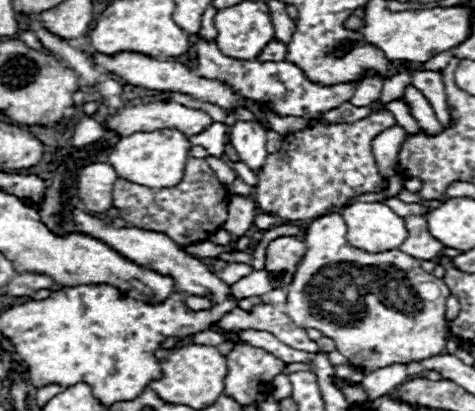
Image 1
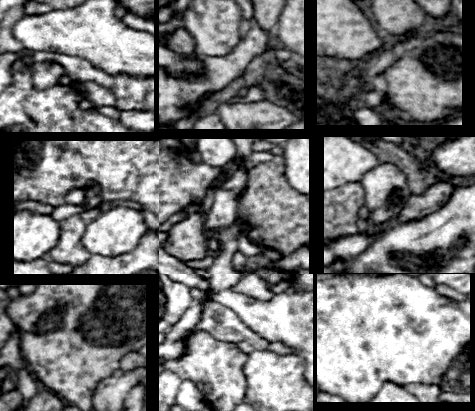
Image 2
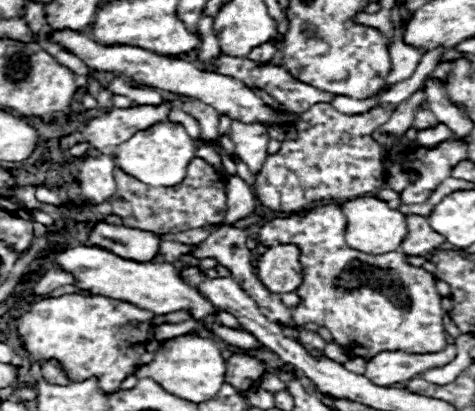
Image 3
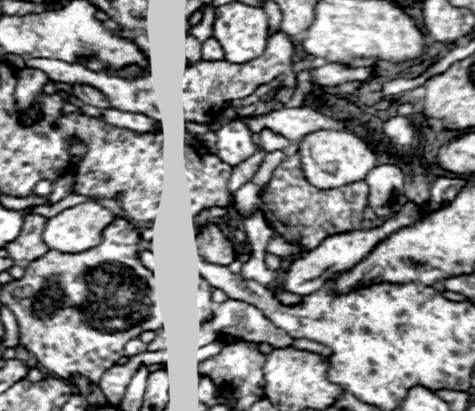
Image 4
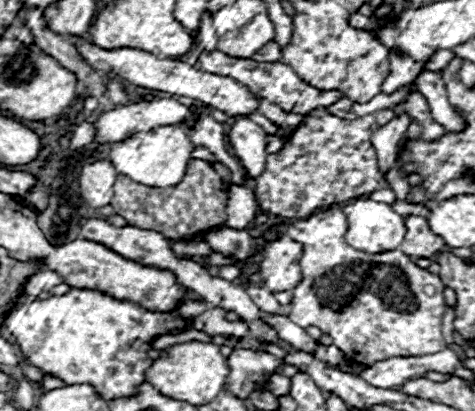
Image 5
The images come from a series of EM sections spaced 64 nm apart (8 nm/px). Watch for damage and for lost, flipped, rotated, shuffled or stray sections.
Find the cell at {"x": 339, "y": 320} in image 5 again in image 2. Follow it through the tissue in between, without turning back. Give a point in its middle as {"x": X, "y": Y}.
{"x": 76, "y": 326}

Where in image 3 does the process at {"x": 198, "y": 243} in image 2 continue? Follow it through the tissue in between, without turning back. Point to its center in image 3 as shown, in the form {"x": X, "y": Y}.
{"x": 280, "y": 269}

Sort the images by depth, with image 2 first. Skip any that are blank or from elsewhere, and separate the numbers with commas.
2, 4, 1, 5, 3

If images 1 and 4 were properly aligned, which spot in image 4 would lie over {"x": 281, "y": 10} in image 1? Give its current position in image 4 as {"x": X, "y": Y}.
{"x": 208, "y": 10}

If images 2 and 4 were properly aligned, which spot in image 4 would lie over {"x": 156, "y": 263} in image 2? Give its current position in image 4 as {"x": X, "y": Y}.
{"x": 118, "y": 259}

